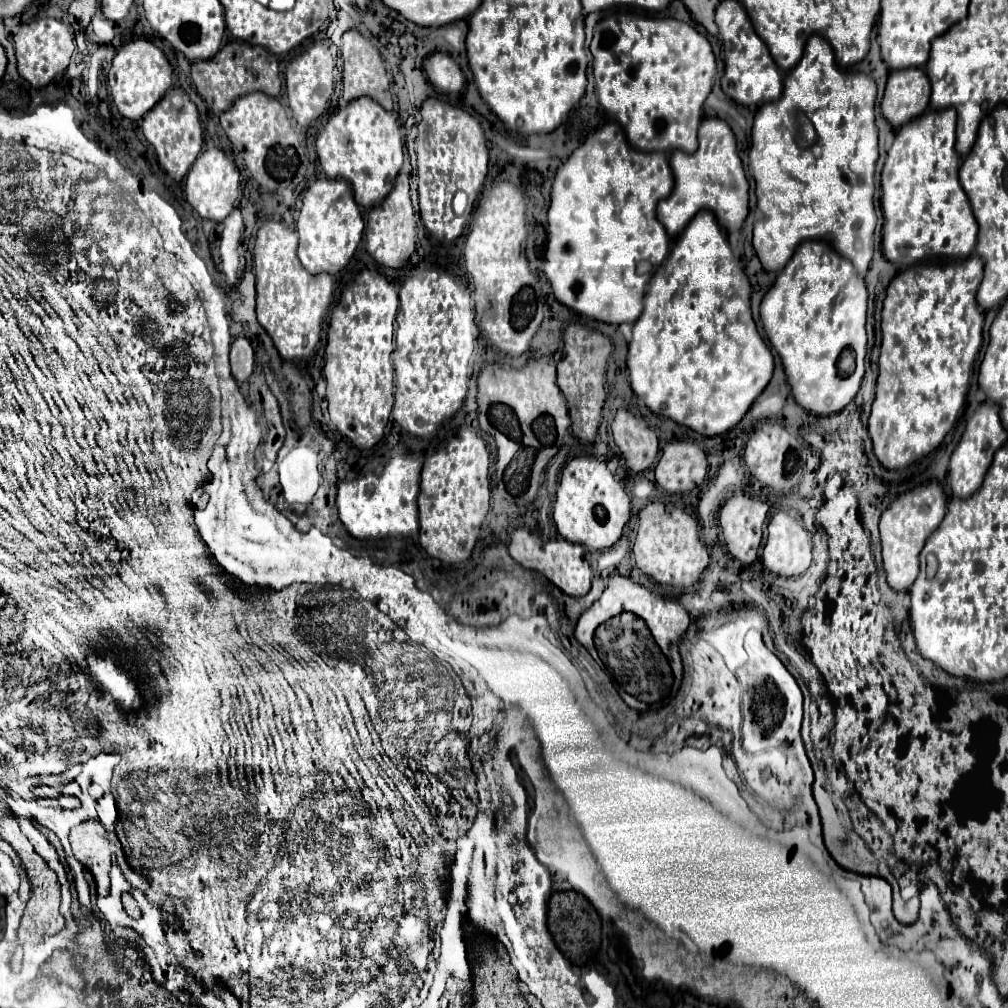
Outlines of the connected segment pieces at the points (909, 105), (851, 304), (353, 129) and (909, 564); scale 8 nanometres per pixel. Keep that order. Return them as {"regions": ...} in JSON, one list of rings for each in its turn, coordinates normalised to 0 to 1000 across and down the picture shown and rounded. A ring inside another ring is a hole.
{"regions":[[[[902,66],[896,70],[884,70],[874,100],[874,110],[884,126],[892,128],[896,122],[912,116],[920,108],[922,94],[924,82],[916,68]]],[[[814,237],[795,241],[757,295],[757,326],[765,342],[771,344],[791,400],[803,410],[830,410],[850,392],[858,370],[860,295],[858,275],[824,241]],[[838,344],[850,344],[850,364],[844,372],[832,374],[830,354]]],[[[356,96],[338,106],[314,136],[316,162],[324,176],[338,176],[348,182],[354,203],[368,207],[388,189],[400,164],[402,140],[390,112],[382,110],[368,96]]],[[[928,475],[910,481],[908,485],[892,491],[874,511],[874,543],[876,543],[876,561],[880,566],[880,578],[888,586],[900,586],[912,570],[912,549],[920,533],[930,525],[939,507],[939,493],[936,481]]]]}

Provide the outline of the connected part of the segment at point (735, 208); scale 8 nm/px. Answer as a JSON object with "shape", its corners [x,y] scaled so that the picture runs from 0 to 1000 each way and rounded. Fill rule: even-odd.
{"shape":[[[697,118],[693,124],[693,148],[688,154],[668,150],[666,170],[670,176],[670,186],[666,193],[652,203],[652,215],[666,235],[674,233],[695,207],[707,209],[719,227],[735,227],[743,211],[743,182],[731,154],[729,134],[717,118]]]}

